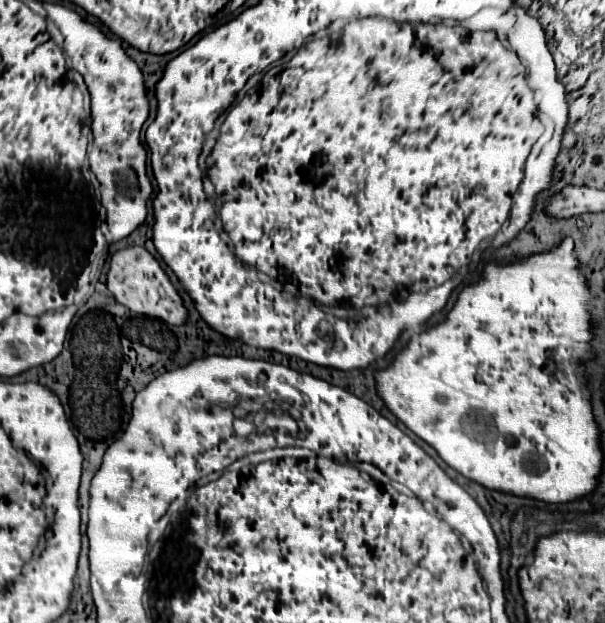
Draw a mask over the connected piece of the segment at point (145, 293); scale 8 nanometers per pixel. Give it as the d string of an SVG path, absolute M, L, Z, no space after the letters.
M144 246L122 248L112 256L108 272L108 290L114 294L116 302L128 306L138 314L160 318L172 326L184 326L188 322L188 310L182 302L182 296L178 294L168 274L162 270L160 262Z

